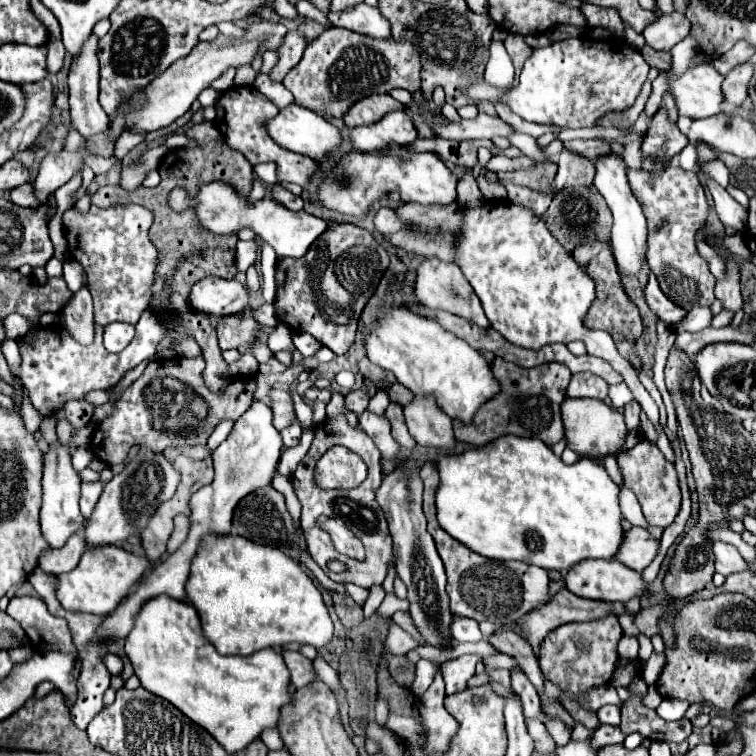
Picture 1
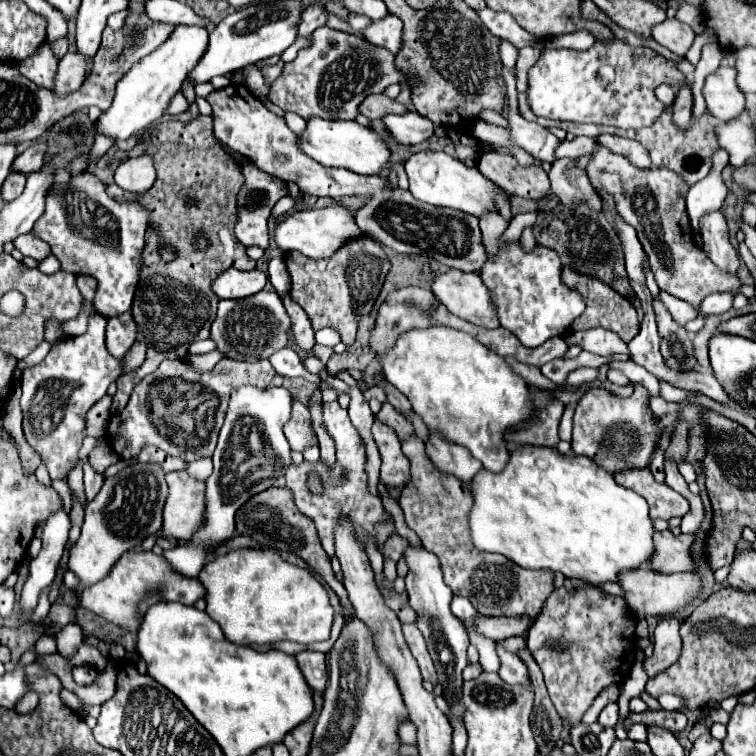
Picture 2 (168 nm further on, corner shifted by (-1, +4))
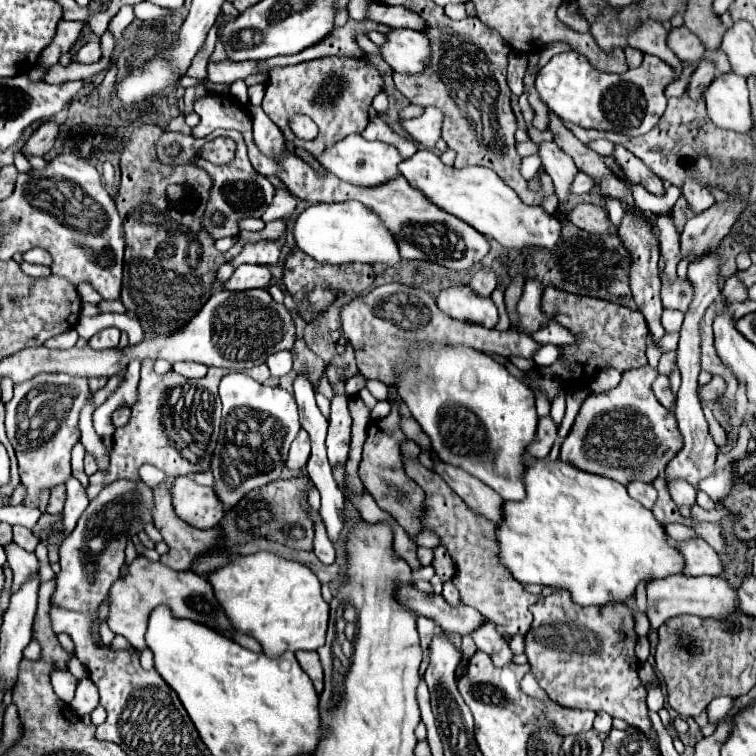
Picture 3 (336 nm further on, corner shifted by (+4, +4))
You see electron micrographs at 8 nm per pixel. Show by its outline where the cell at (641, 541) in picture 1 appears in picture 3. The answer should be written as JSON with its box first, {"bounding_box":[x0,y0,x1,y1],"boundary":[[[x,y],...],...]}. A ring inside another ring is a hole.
{"bounding_box":[679,538,723,576],"boundary":[[[701,538],[679,542],[679,552],[685,558],[685,574],[687,576],[721,576],[723,564],[715,550]]]}

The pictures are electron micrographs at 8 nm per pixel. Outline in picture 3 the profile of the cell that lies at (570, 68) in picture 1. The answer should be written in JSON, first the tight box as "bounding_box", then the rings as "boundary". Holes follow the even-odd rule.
{"bounding_box":[535,50,671,136],"boundary":[[[571,50],[553,56],[539,70],[535,86],[541,98],[547,102],[549,110],[565,122],[577,124],[581,128],[639,136],[649,132],[663,116],[667,106],[663,90],[667,84],[671,84],[671,80],[671,66],[651,54],[645,54],[643,64],[639,68],[631,68],[625,74],[605,74],[591,68],[585,56],[579,56]]]}

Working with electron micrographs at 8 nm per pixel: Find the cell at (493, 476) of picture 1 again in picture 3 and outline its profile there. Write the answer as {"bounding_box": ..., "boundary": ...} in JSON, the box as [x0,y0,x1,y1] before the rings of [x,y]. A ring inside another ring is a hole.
{"bounding_box":[497,460,683,606],"boundary":[[[535,460],[525,470],[525,486],[527,498],[523,502],[505,502],[505,518],[501,526],[497,526],[499,556],[519,582],[565,588],[569,590],[571,600],[579,606],[607,606],[635,596],[639,582],[683,574],[683,556],[677,546],[669,544],[663,524],[655,520],[651,510],[633,500],[623,484],[603,476],[579,472],[561,460],[551,464]]]}

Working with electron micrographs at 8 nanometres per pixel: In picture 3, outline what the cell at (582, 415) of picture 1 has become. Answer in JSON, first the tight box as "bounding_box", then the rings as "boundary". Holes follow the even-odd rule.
{"bounding_box":[561,364,683,486],"boundary":[[[647,364],[643,368],[625,370],[621,384],[617,388],[603,394],[589,394],[575,418],[569,436],[561,444],[561,460],[569,462],[571,466],[583,472],[607,476],[625,486],[635,480],[651,484],[667,468],[667,464],[675,458],[675,454],[683,448],[683,438],[677,428],[677,418],[673,416],[671,410],[663,408],[653,394],[651,384],[655,382],[655,378],[657,378],[657,370]]]}

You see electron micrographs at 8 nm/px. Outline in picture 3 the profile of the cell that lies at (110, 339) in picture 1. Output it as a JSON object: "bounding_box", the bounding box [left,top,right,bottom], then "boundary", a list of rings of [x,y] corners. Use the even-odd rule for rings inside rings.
{"bounding_box":[89,328,119,350],"boundary":[[[105,328],[97,332],[93,338],[89,338],[89,346],[93,350],[107,350],[107,348],[117,348],[119,344],[119,330],[117,328]]]}

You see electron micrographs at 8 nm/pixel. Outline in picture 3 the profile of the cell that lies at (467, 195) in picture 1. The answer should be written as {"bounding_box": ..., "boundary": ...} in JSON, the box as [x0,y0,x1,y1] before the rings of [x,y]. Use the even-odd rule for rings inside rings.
{"bounding_box":[469,268,497,297],"boundary":[[[484,268],[473,275],[469,286],[476,294],[490,297],[497,286],[497,277],[491,269]]]}

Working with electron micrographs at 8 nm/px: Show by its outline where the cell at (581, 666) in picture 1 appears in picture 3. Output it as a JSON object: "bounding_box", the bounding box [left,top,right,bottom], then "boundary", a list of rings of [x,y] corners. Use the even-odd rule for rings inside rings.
{"bounding_box":[525,590,657,744],"boundary":[[[555,590],[549,596],[541,598],[537,604],[533,604],[531,614],[533,614],[533,624],[525,636],[525,654],[529,658],[533,676],[537,678],[539,686],[547,692],[547,696],[565,708],[607,712],[613,718],[621,718],[627,724],[643,730],[647,738],[653,744],[657,744],[657,734],[647,716],[647,704],[645,704],[647,690],[637,676],[639,660],[635,656],[637,634],[635,634],[633,610],[627,608],[625,604],[577,606],[567,590]]]}

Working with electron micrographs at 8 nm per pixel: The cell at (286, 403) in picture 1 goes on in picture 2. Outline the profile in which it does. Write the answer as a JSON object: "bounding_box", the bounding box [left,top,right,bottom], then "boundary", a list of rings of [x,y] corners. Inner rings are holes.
{"bounding_box":[284,398,316,452],"boundary":[[[298,398],[292,400],[292,416],[284,424],[284,434],[286,434],[292,450],[300,450],[302,452],[306,446],[316,442],[314,432],[310,428],[310,410]]]}

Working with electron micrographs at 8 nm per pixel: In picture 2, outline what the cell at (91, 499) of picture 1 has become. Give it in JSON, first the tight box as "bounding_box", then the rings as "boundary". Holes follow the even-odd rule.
{"bounding_box":[82,462,104,500],"boundary":[[[84,462],[82,468],[84,468],[84,488],[86,488],[86,498],[92,500],[92,498],[100,492],[100,488],[102,488],[102,484],[104,484],[104,476],[98,474],[98,472],[94,472],[92,466],[90,466],[88,462]]]}

